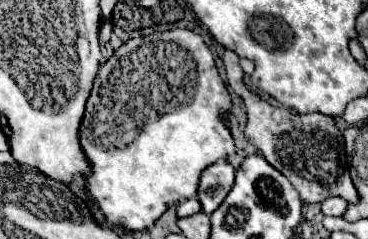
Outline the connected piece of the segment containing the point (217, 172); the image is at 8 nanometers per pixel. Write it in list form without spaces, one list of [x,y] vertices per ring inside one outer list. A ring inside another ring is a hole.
[[[220,159],[202,171],[198,199],[206,215],[212,215],[218,209],[218,205],[226,199],[234,185],[234,173],[236,169],[226,159]]]

